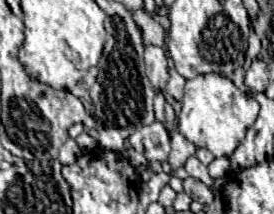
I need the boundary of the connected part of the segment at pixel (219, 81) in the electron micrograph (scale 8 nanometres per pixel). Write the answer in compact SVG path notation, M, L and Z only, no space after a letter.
M217 74L197 76L185 84L185 98L179 114L179 132L197 148L207 148L213 156L229 156L239 146L241 132L245 138L245 132L257 118L257 112L257 100L249 96L241 98L241 92L229 78Z

